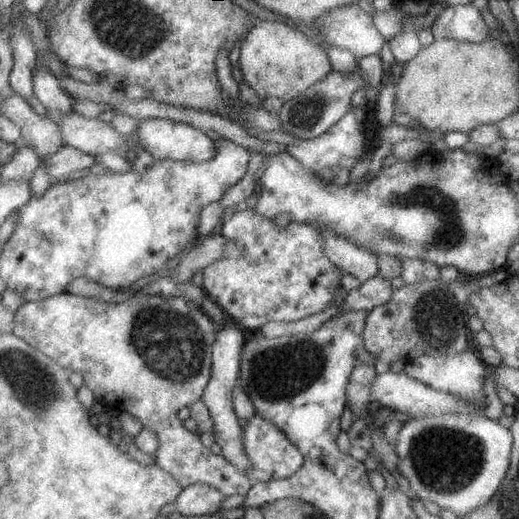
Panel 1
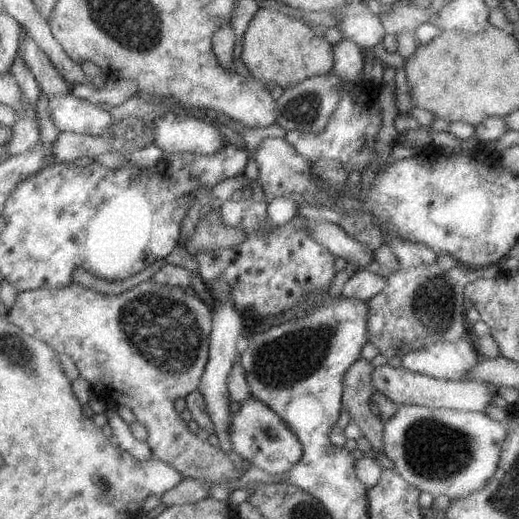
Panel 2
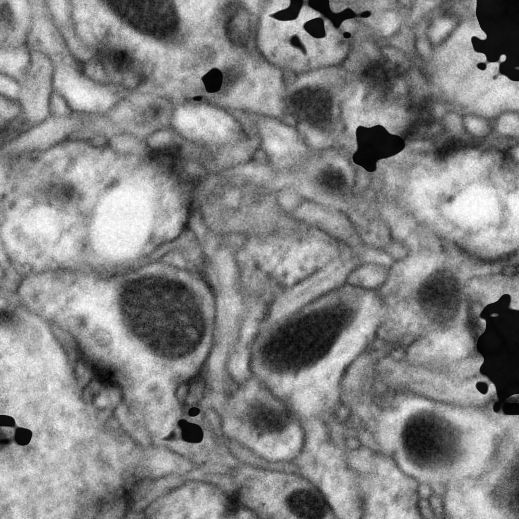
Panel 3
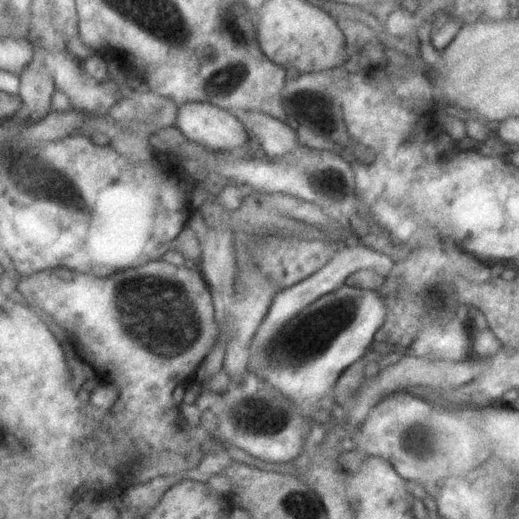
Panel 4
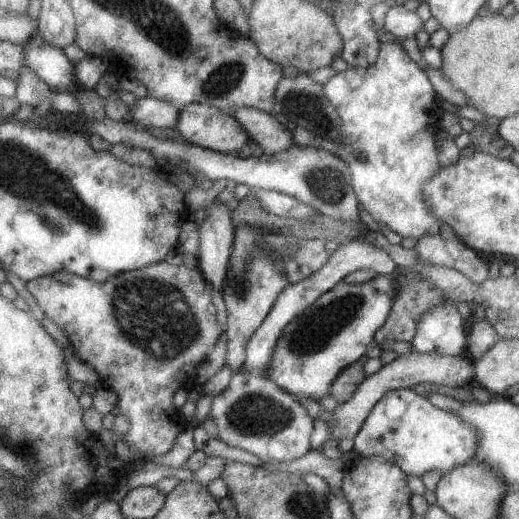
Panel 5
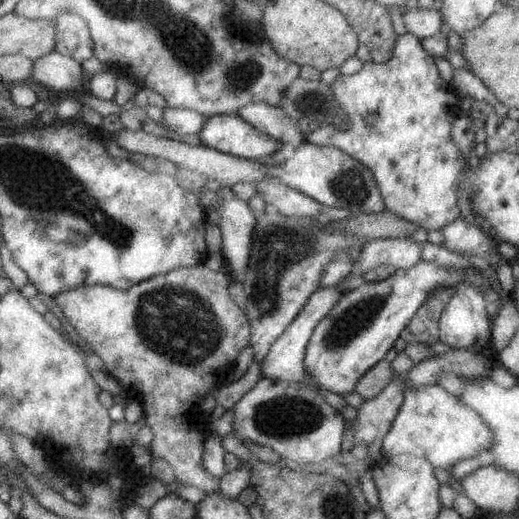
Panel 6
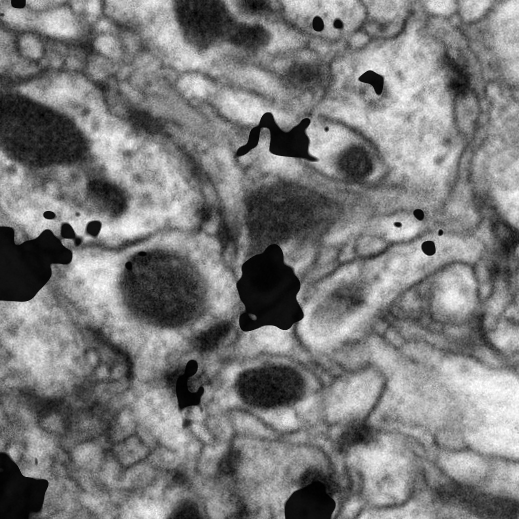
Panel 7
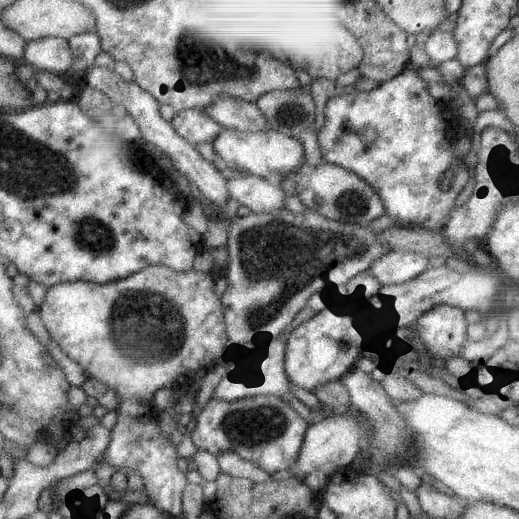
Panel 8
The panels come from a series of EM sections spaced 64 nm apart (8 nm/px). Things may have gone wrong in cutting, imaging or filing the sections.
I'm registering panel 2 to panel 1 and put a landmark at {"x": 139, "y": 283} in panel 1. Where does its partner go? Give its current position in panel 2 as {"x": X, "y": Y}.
{"x": 139, "y": 271}

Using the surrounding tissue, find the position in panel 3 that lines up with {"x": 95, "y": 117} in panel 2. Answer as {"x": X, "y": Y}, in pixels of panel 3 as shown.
{"x": 108, "y": 98}

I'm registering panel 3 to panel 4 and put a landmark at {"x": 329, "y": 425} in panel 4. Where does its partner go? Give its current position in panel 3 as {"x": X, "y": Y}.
{"x": 332, "y": 424}

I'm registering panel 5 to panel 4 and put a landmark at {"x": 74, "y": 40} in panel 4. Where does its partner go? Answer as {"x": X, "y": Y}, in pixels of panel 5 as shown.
{"x": 71, "y": 43}

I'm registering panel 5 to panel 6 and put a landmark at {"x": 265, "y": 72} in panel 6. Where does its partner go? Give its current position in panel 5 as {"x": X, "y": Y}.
{"x": 247, "y": 70}

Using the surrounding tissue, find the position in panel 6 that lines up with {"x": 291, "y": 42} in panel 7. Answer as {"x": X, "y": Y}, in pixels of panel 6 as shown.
{"x": 283, "y": 73}

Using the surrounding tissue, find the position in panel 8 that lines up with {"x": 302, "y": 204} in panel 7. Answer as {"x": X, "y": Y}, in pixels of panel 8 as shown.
{"x": 294, "y": 244}

